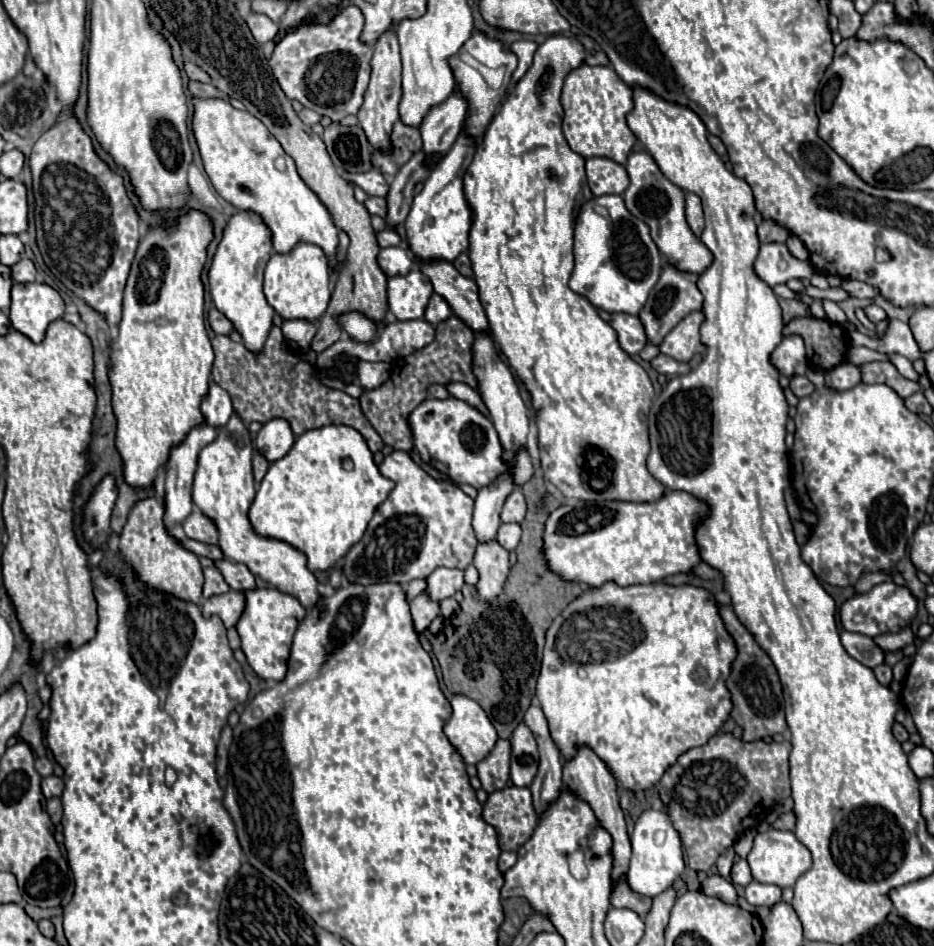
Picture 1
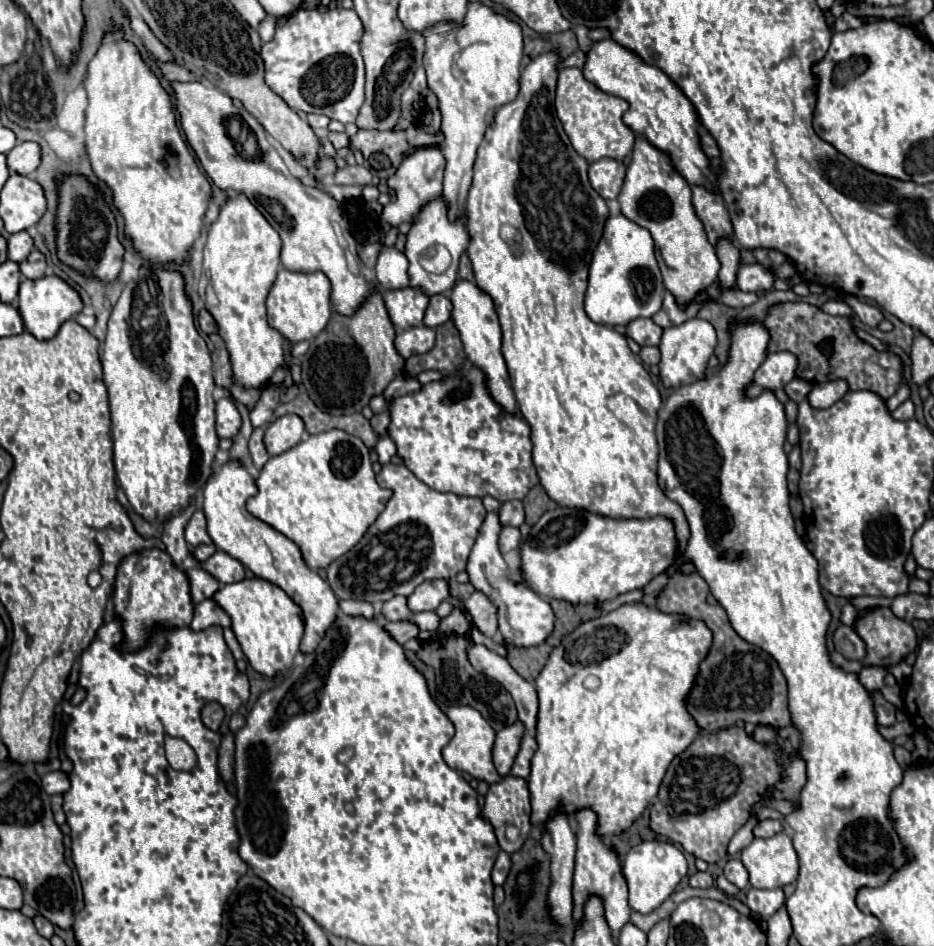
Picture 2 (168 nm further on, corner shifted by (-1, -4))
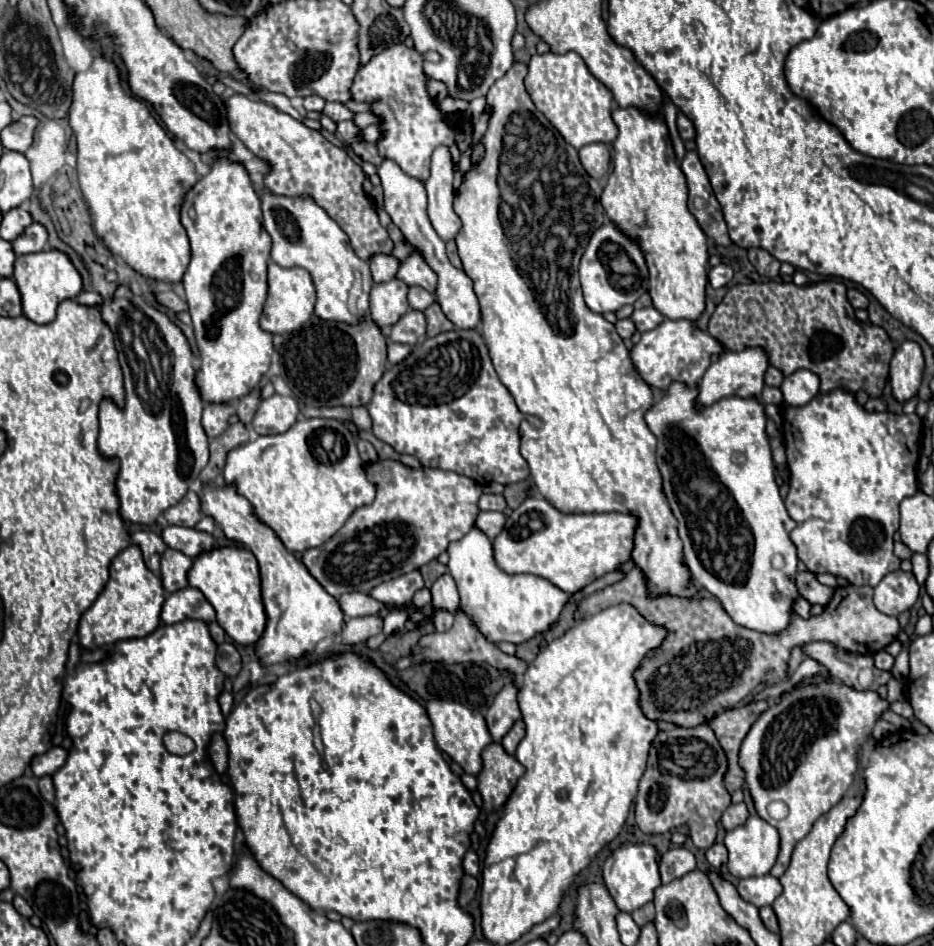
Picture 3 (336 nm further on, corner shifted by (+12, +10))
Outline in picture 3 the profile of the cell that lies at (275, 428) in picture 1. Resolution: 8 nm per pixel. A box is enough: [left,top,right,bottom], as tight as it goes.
[251,394,299,434]

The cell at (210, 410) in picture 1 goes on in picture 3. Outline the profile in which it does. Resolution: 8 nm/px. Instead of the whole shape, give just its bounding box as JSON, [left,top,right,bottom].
[203,404,235,438]

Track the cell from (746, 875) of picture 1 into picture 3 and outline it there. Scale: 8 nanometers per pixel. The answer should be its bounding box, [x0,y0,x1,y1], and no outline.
[707,844,727,870]

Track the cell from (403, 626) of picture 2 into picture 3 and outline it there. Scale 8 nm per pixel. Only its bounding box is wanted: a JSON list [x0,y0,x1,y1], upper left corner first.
[341,616,383,646]

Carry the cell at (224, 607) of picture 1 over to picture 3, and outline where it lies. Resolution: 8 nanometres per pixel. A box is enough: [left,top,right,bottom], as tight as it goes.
[161,588,215,624]

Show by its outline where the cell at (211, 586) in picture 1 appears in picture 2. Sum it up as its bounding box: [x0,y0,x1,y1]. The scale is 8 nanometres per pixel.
[186,568,220,604]

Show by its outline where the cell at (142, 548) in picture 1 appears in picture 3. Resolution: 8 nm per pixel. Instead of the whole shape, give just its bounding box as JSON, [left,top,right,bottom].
[79,546,165,650]

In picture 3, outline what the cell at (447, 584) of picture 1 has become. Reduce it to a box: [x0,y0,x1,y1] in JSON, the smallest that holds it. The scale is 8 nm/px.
[369,570,423,604]

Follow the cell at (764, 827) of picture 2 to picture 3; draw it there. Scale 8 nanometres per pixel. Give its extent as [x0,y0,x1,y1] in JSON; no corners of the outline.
[721,802,749,830]

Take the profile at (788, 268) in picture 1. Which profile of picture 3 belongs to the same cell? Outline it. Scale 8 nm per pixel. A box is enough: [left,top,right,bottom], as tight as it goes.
[707,264,733,288]

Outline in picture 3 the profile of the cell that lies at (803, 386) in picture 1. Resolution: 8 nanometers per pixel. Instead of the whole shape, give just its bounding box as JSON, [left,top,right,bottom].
[765,366,783,388]

